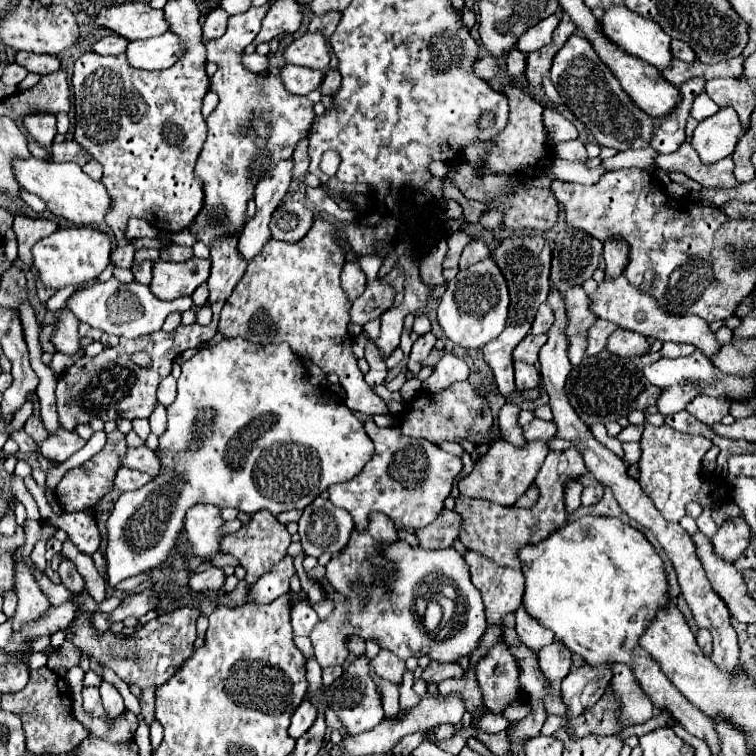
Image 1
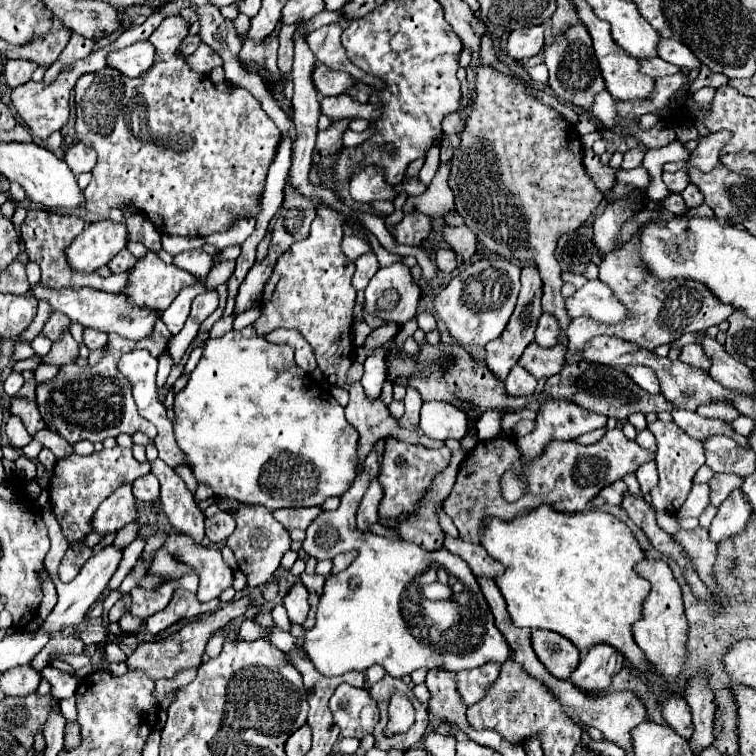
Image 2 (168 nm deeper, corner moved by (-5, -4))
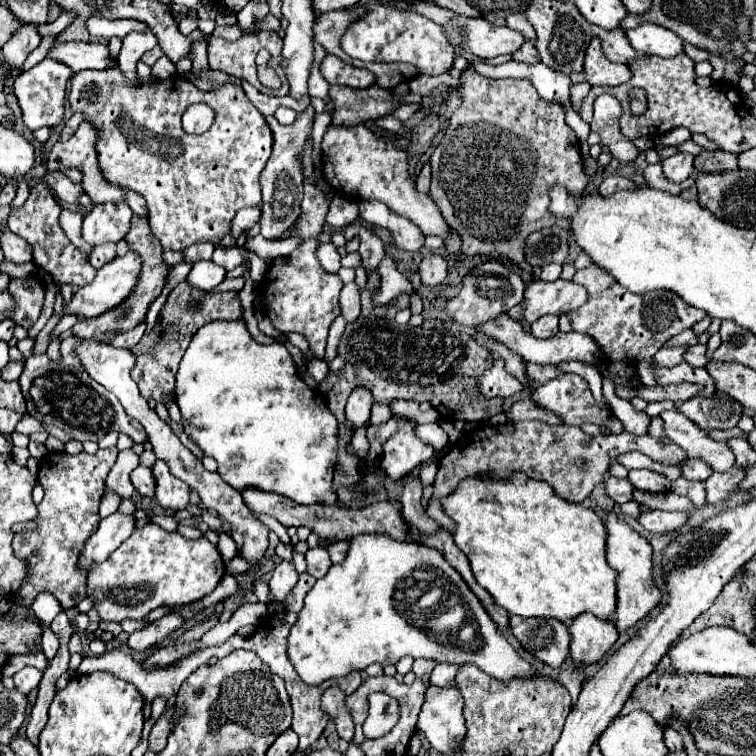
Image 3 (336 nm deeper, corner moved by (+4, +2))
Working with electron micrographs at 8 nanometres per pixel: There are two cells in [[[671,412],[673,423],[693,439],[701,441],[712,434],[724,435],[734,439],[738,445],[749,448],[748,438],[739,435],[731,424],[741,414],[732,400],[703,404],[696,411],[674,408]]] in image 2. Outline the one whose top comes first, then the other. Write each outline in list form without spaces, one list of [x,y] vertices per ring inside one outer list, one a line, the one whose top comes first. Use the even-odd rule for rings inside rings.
[[[726,399],[700,405],[696,411],[700,416],[709,419],[728,420],[728,422],[734,422],[734,420],[736,420],[736,418],[741,414],[737,411],[734,402]]]
[[[674,408],[671,412],[673,423],[676,423],[682,431],[685,431],[693,439],[701,441],[707,436],[712,436],[712,434],[724,435],[734,439],[738,445],[749,448],[748,438],[739,435],[728,420],[709,419],[700,416],[697,411],[686,409]]]

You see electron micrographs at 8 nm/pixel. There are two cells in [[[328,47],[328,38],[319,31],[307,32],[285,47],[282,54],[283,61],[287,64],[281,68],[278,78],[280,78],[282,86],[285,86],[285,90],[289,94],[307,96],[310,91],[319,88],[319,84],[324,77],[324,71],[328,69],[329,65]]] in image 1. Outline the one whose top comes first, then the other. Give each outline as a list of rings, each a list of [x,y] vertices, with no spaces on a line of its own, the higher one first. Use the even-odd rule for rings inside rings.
[[[307,32],[285,47],[283,61],[293,66],[325,71],[330,59],[328,47],[328,38],[322,32]]]
[[[289,64],[282,67],[281,73],[278,75],[282,86],[285,86],[285,90],[293,96],[307,96],[310,91],[319,88],[323,77],[324,71]]]

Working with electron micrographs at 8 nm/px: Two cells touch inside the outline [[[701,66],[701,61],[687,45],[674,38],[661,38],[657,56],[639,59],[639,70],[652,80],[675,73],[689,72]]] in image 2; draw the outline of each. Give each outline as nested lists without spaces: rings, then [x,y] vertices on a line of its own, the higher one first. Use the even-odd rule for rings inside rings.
[[[674,38],[659,39],[656,58],[676,65],[683,72],[689,72],[701,66],[701,61],[694,55],[694,52]]]
[[[656,57],[639,59],[639,70],[643,75],[650,76],[652,80],[659,79],[667,75],[675,75],[675,73],[682,71],[676,67],[676,65],[671,65],[671,63]]]

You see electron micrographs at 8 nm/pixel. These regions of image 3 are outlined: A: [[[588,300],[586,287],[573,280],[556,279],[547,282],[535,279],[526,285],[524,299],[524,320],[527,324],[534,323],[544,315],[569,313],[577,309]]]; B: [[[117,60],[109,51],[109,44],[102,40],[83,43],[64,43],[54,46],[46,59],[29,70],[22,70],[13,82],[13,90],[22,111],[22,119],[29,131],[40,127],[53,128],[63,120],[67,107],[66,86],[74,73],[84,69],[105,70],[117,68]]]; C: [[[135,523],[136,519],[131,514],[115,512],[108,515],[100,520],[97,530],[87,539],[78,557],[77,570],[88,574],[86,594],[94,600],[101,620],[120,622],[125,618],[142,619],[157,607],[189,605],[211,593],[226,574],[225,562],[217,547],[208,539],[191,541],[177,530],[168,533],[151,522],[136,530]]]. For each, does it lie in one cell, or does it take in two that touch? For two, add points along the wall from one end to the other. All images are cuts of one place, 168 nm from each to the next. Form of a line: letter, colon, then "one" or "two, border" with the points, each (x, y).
A: one
B: two, border (47, 56), (66, 64), (74, 72)
C: two, border (135, 529), (107, 558), (95, 564), (88, 573)

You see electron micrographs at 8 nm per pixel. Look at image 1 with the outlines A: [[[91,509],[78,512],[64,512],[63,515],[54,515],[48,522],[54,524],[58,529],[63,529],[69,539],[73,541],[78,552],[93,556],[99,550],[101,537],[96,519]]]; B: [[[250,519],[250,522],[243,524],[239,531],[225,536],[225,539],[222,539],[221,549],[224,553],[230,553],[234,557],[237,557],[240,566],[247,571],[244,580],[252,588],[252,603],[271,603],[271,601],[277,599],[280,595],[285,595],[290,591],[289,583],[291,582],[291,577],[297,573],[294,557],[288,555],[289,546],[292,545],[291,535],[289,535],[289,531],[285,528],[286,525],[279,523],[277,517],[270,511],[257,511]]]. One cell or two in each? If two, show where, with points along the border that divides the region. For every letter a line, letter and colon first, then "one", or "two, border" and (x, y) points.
A: one
B: two, border (288, 555), (267, 573), (250, 584)

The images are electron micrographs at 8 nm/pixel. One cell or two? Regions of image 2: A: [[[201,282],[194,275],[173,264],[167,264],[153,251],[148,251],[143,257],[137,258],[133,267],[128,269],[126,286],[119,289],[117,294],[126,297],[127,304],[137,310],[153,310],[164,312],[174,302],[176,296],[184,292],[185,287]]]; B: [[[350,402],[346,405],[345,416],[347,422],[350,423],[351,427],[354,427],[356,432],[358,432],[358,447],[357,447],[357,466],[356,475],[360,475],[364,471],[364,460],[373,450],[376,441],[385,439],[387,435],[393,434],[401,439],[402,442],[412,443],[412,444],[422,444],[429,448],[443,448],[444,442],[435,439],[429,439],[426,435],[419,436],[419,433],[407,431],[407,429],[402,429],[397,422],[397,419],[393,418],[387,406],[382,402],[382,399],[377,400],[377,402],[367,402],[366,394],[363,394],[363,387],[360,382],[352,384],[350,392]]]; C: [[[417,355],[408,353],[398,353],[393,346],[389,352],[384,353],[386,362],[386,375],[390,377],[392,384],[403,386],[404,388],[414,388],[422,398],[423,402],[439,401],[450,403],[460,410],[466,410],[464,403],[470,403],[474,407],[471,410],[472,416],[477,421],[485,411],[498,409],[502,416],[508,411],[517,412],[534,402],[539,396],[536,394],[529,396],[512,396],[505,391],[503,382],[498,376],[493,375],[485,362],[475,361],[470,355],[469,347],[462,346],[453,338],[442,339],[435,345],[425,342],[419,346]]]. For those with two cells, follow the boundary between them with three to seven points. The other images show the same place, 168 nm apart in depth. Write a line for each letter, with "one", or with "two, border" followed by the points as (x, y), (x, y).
A: one
B: one
C: one

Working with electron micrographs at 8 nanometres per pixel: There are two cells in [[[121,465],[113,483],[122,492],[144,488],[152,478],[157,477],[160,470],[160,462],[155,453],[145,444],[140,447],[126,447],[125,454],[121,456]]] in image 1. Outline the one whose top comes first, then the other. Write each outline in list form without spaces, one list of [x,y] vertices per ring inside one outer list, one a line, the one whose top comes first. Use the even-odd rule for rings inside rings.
[[[145,444],[140,447],[126,447],[125,454],[121,456],[121,465],[148,473],[152,478],[157,477],[160,470],[160,462],[155,453]]]
[[[121,466],[116,471],[113,483],[119,491],[131,492],[144,488],[144,485],[150,483],[150,480],[152,477],[148,473]]]

